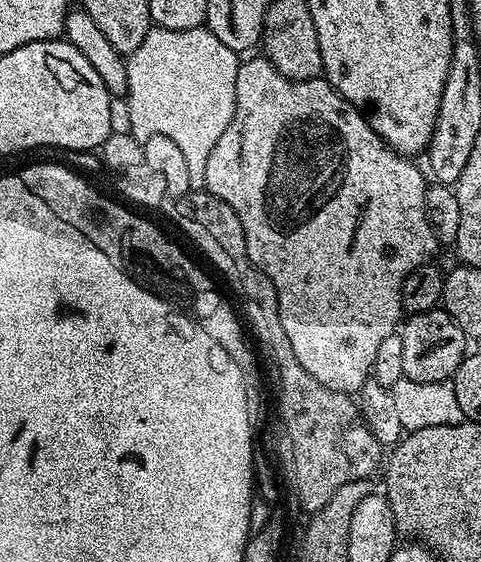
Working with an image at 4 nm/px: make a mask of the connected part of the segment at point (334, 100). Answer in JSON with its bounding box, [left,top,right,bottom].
[204,54,438,394]

